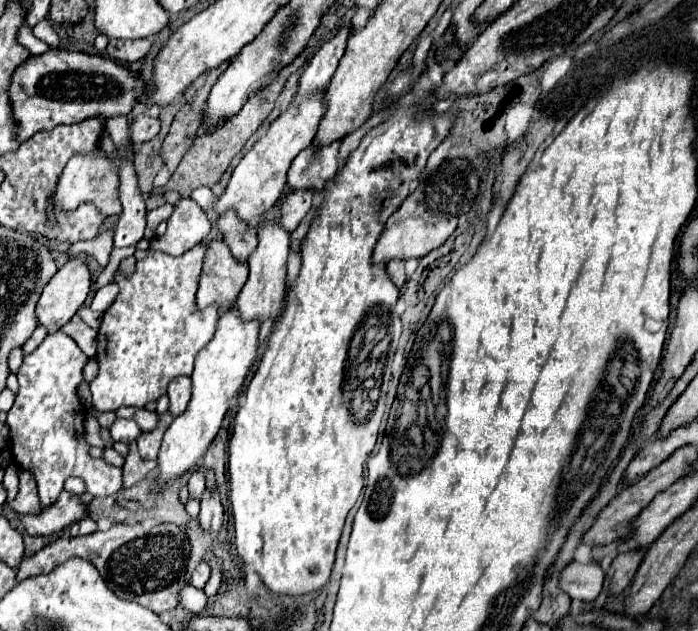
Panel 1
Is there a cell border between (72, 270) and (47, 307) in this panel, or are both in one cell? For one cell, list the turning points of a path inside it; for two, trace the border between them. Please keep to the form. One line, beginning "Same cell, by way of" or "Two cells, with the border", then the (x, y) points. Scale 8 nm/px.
Same cell, by way of (52, 309)

